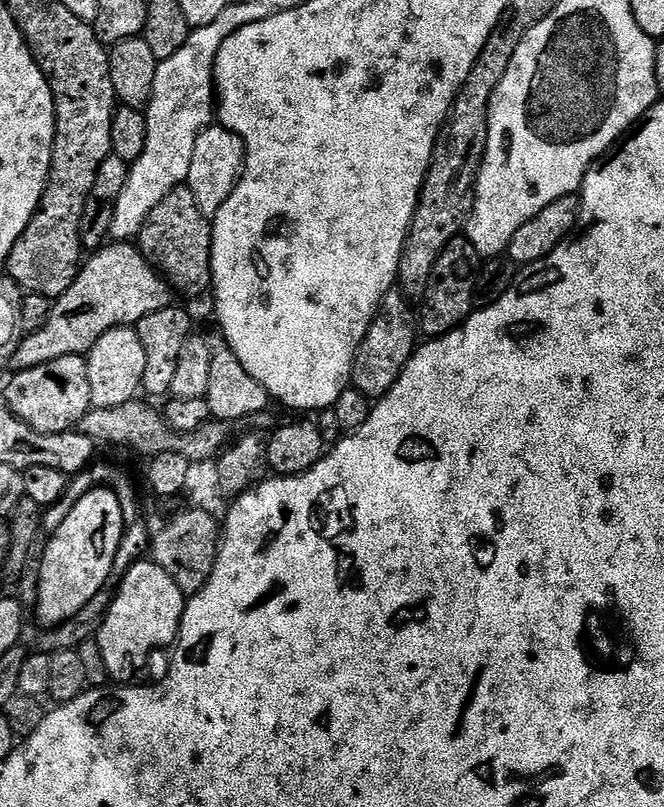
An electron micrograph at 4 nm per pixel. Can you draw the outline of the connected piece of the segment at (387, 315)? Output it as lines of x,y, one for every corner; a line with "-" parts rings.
399,290
387,292
378,306
376,317
366,330
366,338
362,338
356,351
352,363
351,387
369,398
385,396
394,386
394,382
398,382
406,362
416,351
416,336
418,337
418,316
408,297

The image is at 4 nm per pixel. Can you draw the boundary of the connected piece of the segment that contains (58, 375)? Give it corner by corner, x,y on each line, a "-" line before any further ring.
67,356
34,366
30,370
12,372
4,388
3,403
14,415
35,432
58,434
71,432
92,407
88,382
88,362
84,356

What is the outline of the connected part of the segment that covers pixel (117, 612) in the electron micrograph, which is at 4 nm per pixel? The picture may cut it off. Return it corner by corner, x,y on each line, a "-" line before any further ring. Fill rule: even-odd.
144,558
141,564
129,566
116,597
108,604
104,621
98,624
94,632
102,662
113,681
131,681
128,679
131,678
132,671
151,652
175,644
185,603
184,591
176,585
174,578
170,578
170,574
152,563
151,559

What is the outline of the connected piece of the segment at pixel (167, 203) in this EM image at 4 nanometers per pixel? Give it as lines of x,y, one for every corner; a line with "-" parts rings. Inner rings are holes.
186,186
170,190
146,218
138,237
140,253
152,263
180,296
200,296
209,291
212,283
212,230
209,217
198,210
194,194

